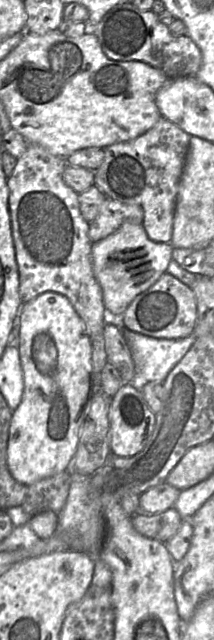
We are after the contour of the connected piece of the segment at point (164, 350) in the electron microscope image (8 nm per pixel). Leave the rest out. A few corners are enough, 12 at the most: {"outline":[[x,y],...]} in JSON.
{"outline":[[122,327],[131,383],[163,383],[196,341],[158,339]]}

